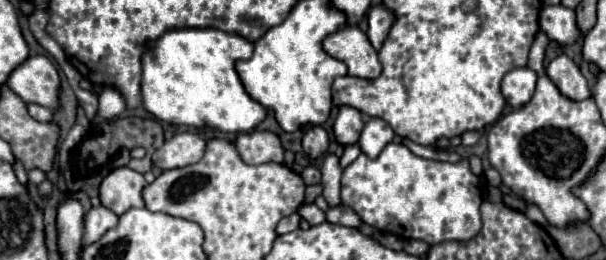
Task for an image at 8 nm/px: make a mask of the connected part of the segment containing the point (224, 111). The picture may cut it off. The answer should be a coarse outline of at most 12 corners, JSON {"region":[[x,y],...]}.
{"region":[[215,28],[147,42],[141,98],[167,124],[239,134],[267,114]]}

